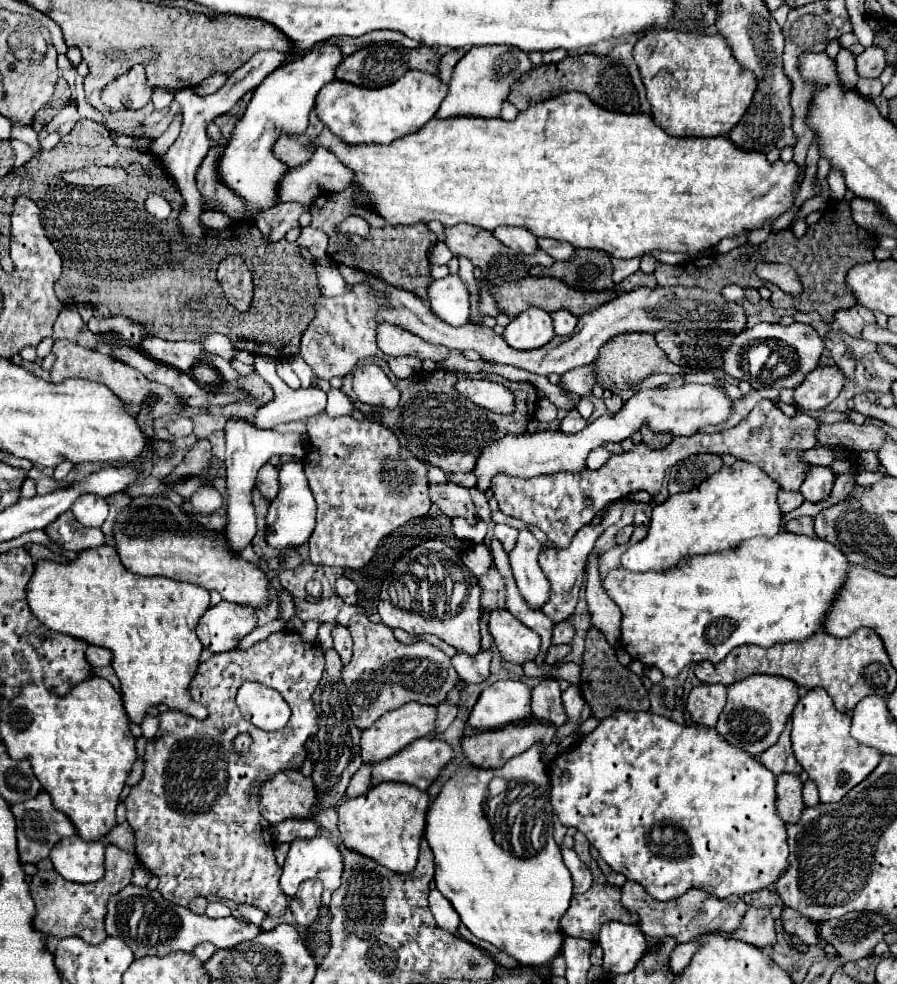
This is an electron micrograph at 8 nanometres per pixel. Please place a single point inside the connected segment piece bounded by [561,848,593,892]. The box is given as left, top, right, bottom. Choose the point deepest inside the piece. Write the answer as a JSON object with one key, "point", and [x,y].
{"point":[582,878]}

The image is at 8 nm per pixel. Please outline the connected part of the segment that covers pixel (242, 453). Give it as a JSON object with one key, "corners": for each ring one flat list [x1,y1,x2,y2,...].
{"corners":[[239,416,227,418,225,442,227,442,225,466,227,466,227,492,229,492,225,534,229,534,229,544,233,544,233,552,241,552,247,544,251,544,257,531,256,516,251,504,251,490,255,486,257,470,275,454,303,458,307,452,307,442,299,434,279,434,275,430,261,430,249,420]]}

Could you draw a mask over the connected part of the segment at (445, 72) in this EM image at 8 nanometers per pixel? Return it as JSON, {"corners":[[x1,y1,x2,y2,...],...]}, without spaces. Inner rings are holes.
{"corners":[[457,48,457,50,449,50,447,54,441,56,441,64,439,64,439,72,437,72,437,78,445,84,449,84,449,78,451,78,451,72,455,68,455,64,467,54,469,48]]}

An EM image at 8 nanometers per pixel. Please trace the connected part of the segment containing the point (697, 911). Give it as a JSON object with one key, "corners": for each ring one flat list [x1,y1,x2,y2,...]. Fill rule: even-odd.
{"corners":[[625,882,625,886,621,888,623,894,621,894,621,906,627,910,627,912,633,912,639,916,639,930,645,934,645,936,651,936,651,938,665,938,665,936,673,936,675,940,679,942,689,942,693,940,695,936,707,932,707,924,701,926,697,924,697,920,701,918,703,914,703,906,705,906,705,900,709,898,709,894,705,890,699,890,699,888,691,888,687,890,685,894,673,898,673,900,655,900,651,898,645,888,637,882]]}

